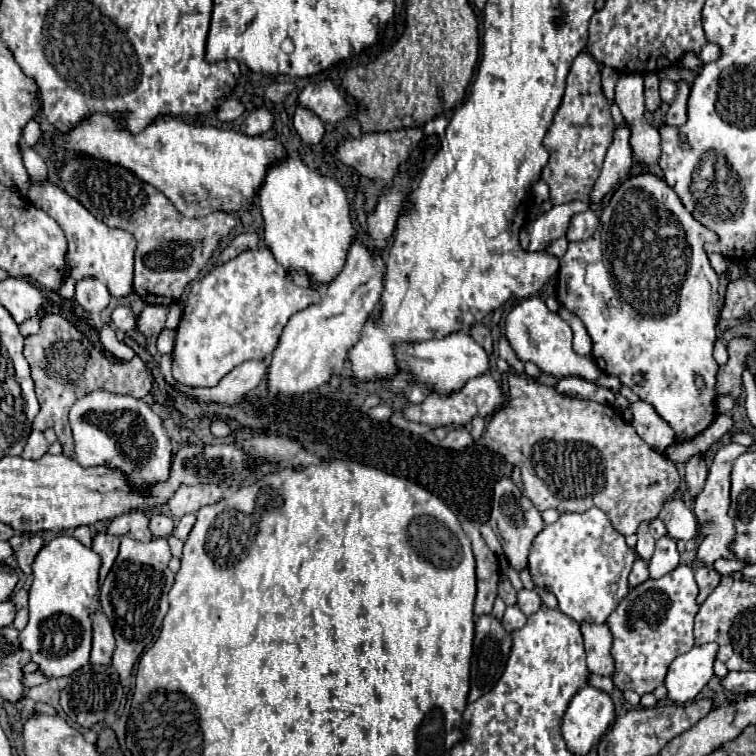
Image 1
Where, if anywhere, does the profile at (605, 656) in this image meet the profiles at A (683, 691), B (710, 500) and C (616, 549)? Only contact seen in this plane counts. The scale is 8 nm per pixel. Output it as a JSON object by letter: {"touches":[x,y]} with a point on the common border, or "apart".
{"A":"apart","B":"apart","C":{"touches":[592,623]}}

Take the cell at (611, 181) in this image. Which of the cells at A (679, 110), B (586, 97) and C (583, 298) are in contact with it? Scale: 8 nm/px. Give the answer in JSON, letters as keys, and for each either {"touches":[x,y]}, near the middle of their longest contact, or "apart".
{"A":"apart","B":{"touches":[602,164]},"C":{"touches":[619,184]}}

